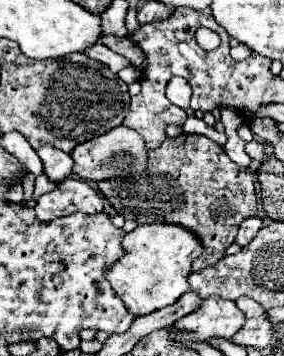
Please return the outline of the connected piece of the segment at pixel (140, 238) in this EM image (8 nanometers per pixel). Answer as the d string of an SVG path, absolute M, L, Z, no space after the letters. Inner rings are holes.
M141 224L133 232L127 232L123 238L123 248L127 254L107 270L107 280L111 282L117 296L125 302L127 310L135 316L149 314L153 310L173 304L181 294L189 290L189 274L195 258L203 254L203 244L185 232L177 224Z

